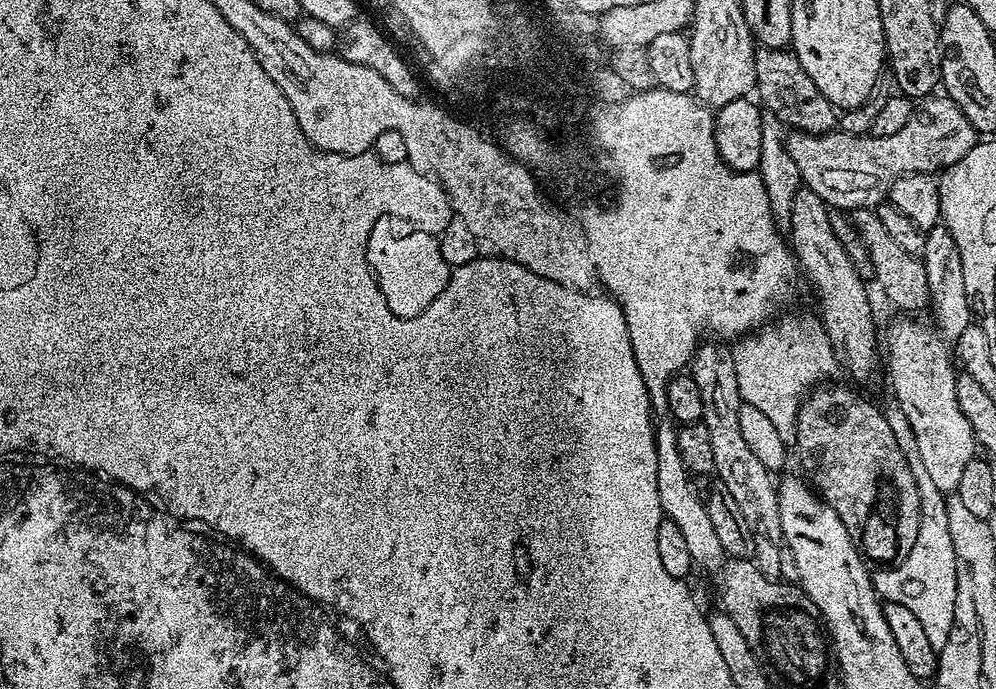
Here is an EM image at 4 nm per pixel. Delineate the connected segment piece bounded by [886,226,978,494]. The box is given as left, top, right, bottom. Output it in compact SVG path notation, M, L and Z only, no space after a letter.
M943 226L929 228L927 235L927 251L922 259L926 263L926 278L929 279L929 294L931 296L931 311L936 311L936 324L940 332L927 328L924 324L915 324L915 319L904 318L901 324L896 324L888 332L888 352L886 348L886 368L888 364L888 376L892 379L892 392L894 402L902 408L910 426L913 427L914 435L918 440L918 454L922 454L922 462L926 471L934 481L934 486L946 494L955 493L956 487L962 482L962 474L966 466L977 455L978 445L974 430L966 415L959 409L958 394L956 393L956 380L958 368L954 363L954 348L948 345L948 340L959 341L969 326L973 323L974 313L966 294L966 278L962 272L962 258L958 254L958 246L950 234L950 230Z

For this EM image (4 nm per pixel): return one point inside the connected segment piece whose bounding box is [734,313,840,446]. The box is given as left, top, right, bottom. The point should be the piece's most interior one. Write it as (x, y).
(778, 369)

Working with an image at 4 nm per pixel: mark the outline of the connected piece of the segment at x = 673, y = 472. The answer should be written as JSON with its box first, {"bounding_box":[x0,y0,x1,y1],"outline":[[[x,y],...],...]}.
{"bounding_box":[655,418,725,569],"outline":[[[664,418],[664,421],[655,425],[656,453],[658,454],[658,498],[660,511],[667,519],[678,526],[682,539],[690,550],[690,558],[697,569],[719,565],[725,559],[722,542],[718,542],[718,534],[714,534],[714,525],[710,523],[707,503],[696,493],[692,485],[694,476],[685,468],[682,454],[679,453],[677,429],[673,421]]]}

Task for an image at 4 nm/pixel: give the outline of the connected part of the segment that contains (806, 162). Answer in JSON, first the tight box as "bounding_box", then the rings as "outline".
{"bounding_box":[786,94,978,210],"outline":[[[944,94],[933,95],[921,104],[924,105],[921,108],[919,105],[913,111],[910,122],[906,122],[906,126],[902,126],[898,134],[889,136],[855,136],[839,130],[817,133],[789,131],[786,143],[790,150],[790,158],[794,158],[794,166],[798,166],[800,171],[803,187],[814,190],[814,194],[818,194],[818,198],[822,198],[832,210],[875,209],[877,205],[888,200],[888,192],[894,186],[894,182],[898,182],[898,178],[909,176],[911,172],[936,174],[961,160],[978,142],[978,133],[970,124],[970,118],[966,118],[966,114],[958,105]]]}

